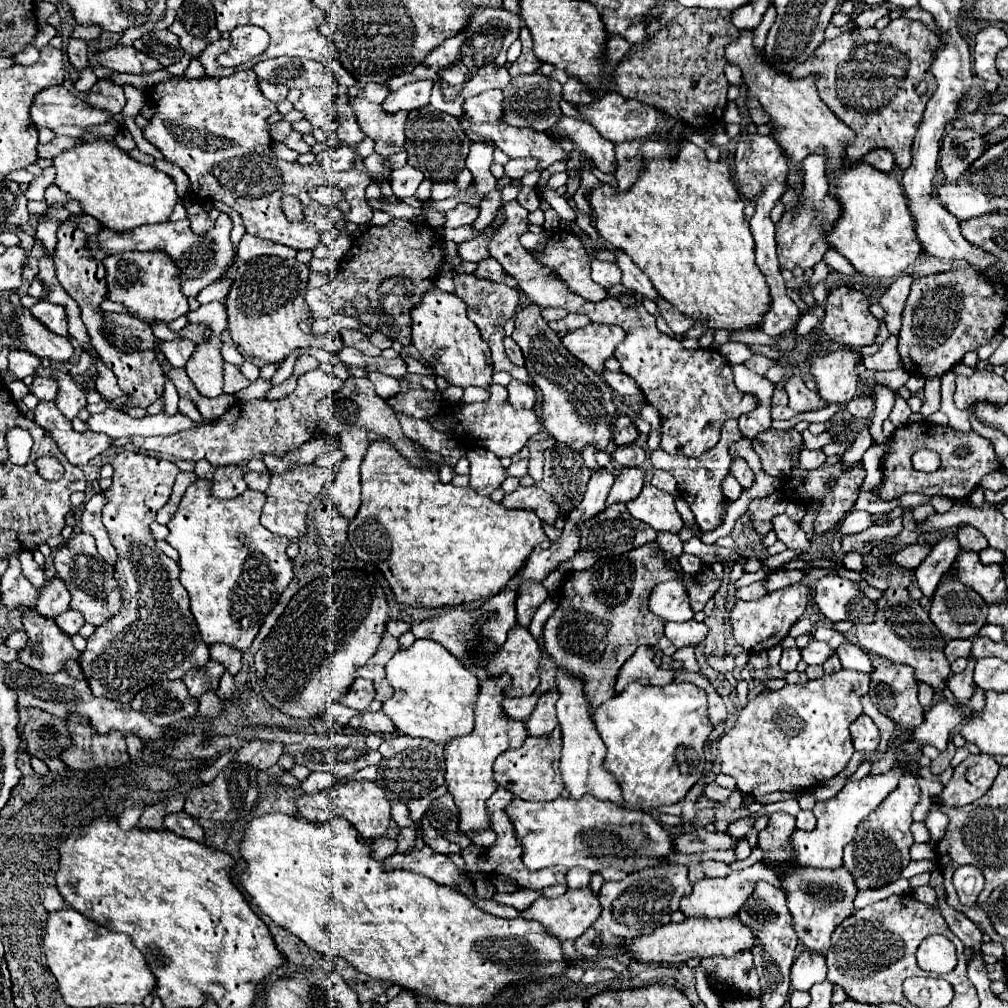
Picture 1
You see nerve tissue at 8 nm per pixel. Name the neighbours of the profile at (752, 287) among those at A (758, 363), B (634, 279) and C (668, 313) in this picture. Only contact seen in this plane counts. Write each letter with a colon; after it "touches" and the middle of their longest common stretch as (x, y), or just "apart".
A: apart
B: touches (641, 269)
C: touches (677, 310)

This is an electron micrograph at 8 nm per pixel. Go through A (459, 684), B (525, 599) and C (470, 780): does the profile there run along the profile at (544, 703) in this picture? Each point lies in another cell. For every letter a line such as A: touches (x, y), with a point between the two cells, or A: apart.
A: apart
B: apart
C: touches (526, 729)

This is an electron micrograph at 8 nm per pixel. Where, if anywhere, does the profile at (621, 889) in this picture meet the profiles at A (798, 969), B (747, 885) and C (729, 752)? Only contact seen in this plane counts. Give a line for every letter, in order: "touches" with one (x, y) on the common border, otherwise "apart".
A: apart
B: touches (684, 895)
C: apart

